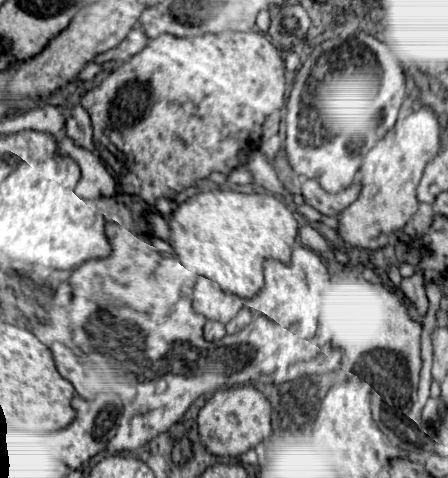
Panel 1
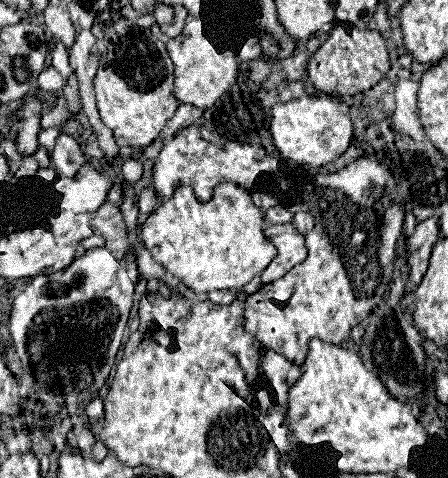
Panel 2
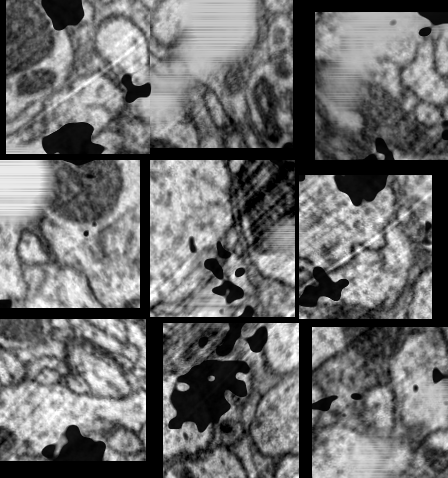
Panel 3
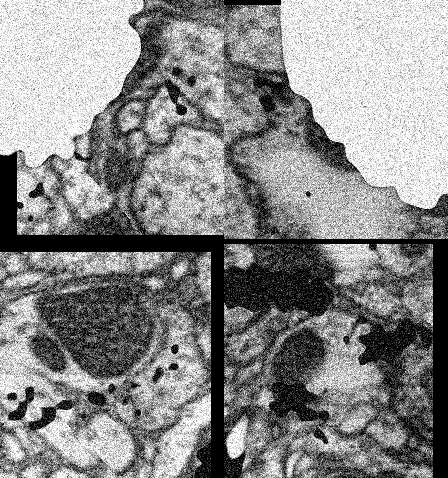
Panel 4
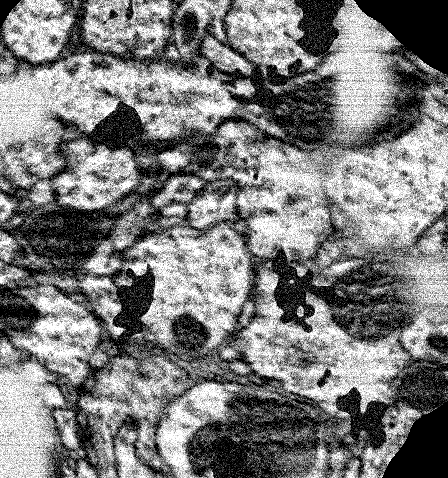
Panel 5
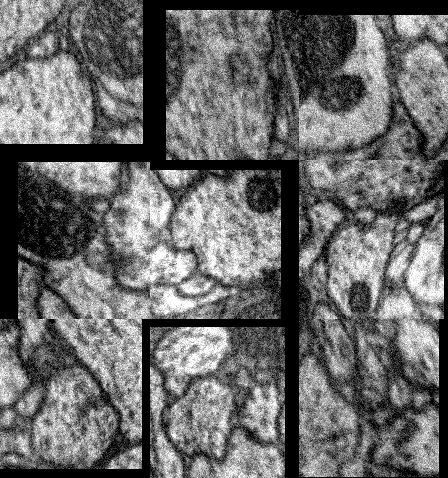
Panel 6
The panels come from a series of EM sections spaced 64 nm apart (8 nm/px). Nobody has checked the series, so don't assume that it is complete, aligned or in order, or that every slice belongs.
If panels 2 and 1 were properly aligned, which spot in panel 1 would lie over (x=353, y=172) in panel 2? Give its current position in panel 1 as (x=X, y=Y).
(x=183, y=398)

